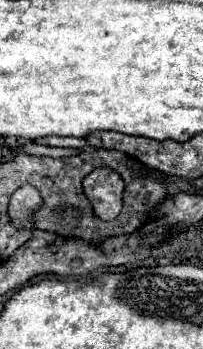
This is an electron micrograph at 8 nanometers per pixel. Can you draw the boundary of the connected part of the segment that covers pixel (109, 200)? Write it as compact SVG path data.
M109 167L96 168L84 179L84 193L103 221L113 221L121 213L124 187L120 175Z

